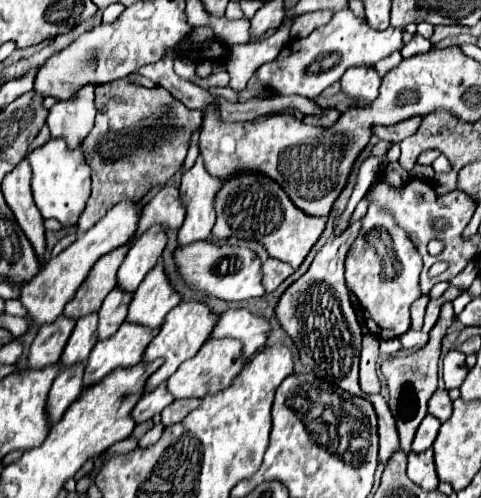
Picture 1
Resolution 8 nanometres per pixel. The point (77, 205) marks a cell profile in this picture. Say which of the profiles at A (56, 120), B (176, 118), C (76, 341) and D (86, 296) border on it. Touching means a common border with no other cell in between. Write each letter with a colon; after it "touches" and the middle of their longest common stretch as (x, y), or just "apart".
A: touches (66, 142)
B: touches (91, 183)
C: apart
D: apart

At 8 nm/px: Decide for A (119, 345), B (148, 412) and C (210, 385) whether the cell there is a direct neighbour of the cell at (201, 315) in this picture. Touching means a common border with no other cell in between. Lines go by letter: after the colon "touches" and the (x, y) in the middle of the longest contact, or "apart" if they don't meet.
A: touches (147, 345)
B: touches (154, 388)
C: touches (187, 359)

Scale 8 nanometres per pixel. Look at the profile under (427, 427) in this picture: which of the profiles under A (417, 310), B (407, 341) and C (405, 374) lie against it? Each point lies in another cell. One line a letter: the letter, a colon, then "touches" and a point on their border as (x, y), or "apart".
A: apart
B: apart
C: touches (415, 432)

